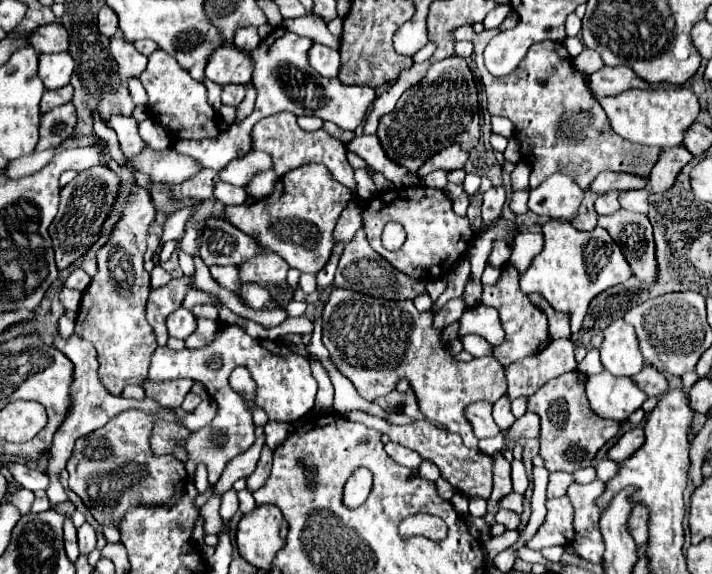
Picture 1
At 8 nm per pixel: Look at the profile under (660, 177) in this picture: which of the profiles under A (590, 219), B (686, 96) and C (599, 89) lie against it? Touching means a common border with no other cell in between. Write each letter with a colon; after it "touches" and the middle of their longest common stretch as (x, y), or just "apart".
A: apart
B: touches (672, 146)
C: apart

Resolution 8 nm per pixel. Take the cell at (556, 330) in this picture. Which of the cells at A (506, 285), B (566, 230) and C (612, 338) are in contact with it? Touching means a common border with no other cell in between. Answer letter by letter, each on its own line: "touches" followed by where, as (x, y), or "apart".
A: touches (543, 312)
B: touches (553, 308)
C: apart

